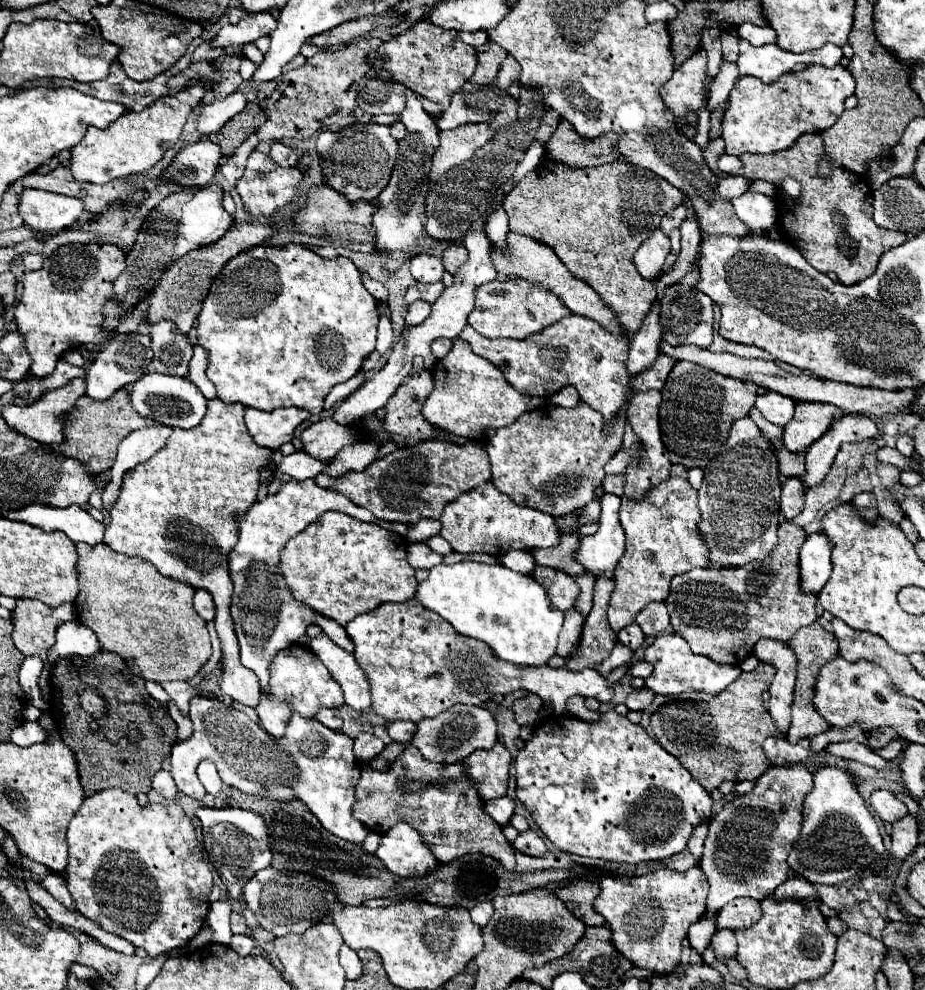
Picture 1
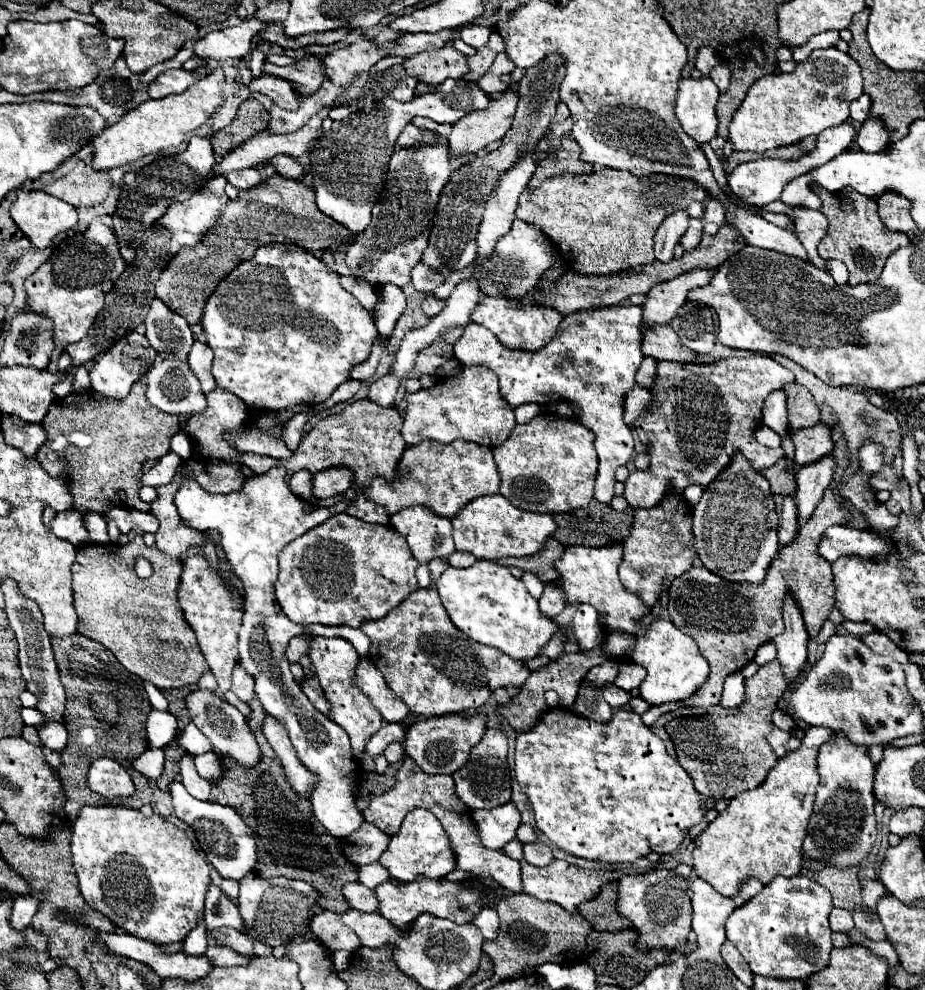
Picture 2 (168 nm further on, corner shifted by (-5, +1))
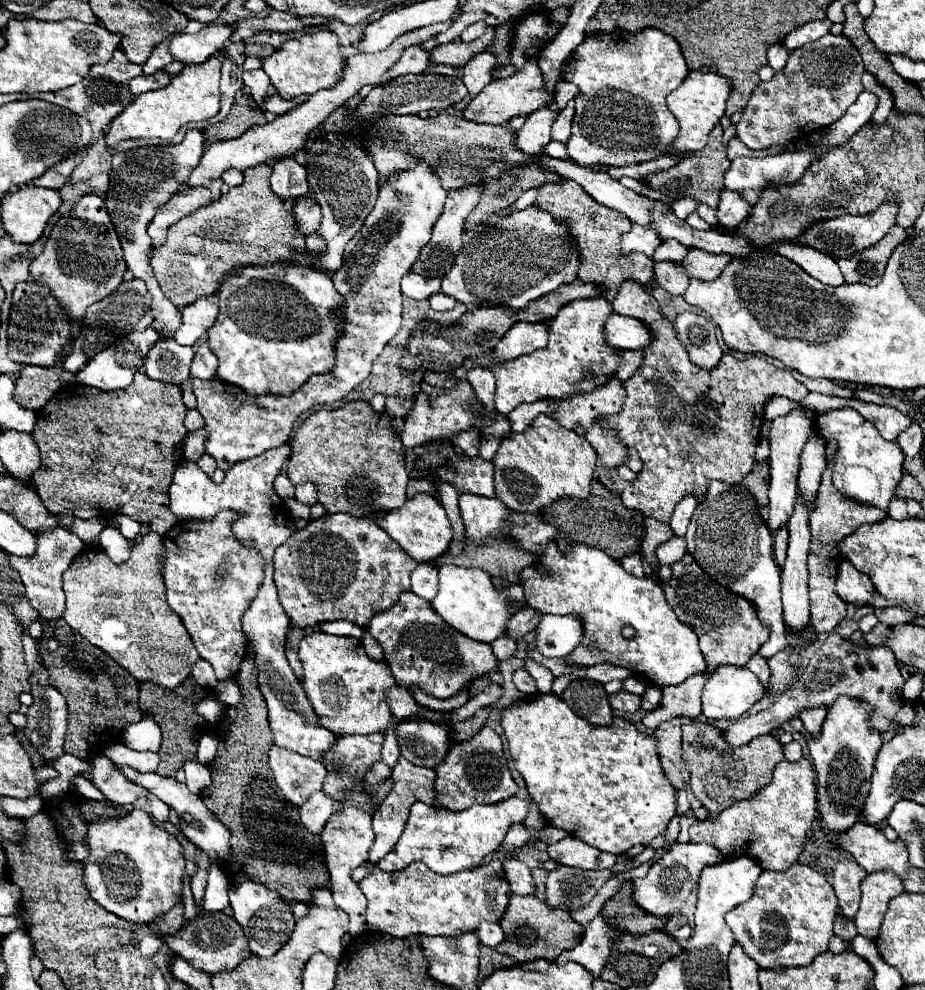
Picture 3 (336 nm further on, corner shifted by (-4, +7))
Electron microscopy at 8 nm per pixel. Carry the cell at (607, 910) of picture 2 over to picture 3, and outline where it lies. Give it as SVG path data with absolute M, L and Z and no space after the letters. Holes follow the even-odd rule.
M623 882L621 890L609 898L601 910L601 916L607 924L631 932L631 934L647 934L651 930L661 930L667 920L659 920L647 912L643 912L631 898L633 884Z

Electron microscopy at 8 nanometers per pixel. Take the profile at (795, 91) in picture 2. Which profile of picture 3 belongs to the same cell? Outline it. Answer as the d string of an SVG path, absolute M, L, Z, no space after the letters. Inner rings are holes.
M827 34L789 54L787 66L771 80L761 82L737 122L737 138L751 150L765 150L773 144L791 144L835 122L863 92L863 62L845 36Z

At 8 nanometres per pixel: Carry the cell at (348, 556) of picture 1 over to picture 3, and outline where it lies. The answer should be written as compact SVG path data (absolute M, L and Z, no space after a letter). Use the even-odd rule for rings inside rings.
M325 514L317 520L309 520L305 528L293 532L293 536L275 550L273 564L281 606L297 628L313 628L331 620L349 620L367 628L375 614L397 604L399 594L409 590L409 576L417 566L373 518L355 518L351 514Z

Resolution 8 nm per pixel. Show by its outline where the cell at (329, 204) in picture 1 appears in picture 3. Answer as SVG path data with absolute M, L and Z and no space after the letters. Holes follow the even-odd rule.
M269 164L247 168L241 186L231 188L213 204L199 208L169 228L165 244L151 256L151 268L163 294L177 308L215 294L221 276L247 262L293 260L305 252L305 236L293 216L297 198L281 200L271 190L271 172Z

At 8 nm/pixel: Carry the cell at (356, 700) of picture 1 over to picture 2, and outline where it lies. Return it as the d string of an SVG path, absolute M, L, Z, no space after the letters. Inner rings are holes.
M362 658L358 664L356 682L364 690L364 694L368 694L370 702L380 710L380 714L384 716L386 722L400 724L402 718L410 712L408 706L404 706L404 702L400 702L400 698L396 698L396 694L392 694L384 676L368 658Z

